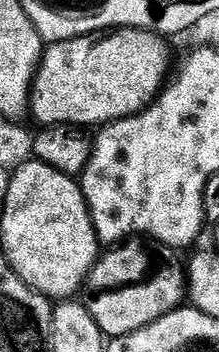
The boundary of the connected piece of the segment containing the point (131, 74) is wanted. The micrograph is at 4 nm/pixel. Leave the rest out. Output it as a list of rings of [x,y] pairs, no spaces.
[[[118,29],[96,40],[92,42],[95,40],[89,36],[74,38],[50,45],[42,53],[31,99],[32,117],[37,117],[42,127],[100,127],[140,114],[162,93],[173,62],[165,43],[168,41],[162,35],[152,30]]]

